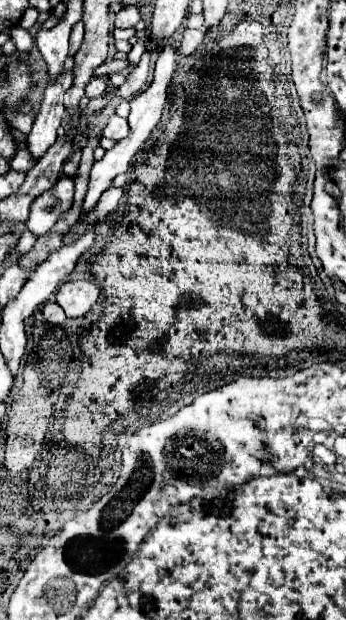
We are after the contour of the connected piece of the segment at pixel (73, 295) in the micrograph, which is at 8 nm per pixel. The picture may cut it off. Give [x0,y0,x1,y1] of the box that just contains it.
[56,280,100,318]

